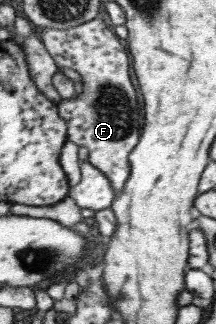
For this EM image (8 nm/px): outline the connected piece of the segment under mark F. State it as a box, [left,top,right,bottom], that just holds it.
[42,17,140,195]

